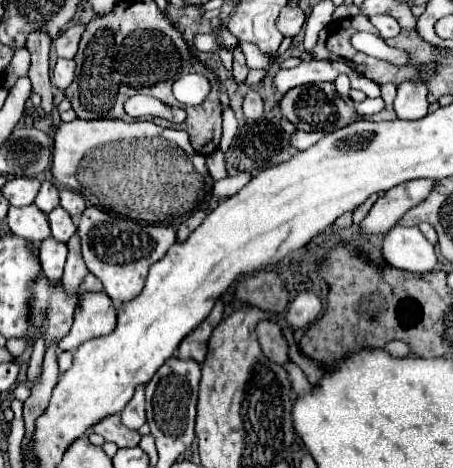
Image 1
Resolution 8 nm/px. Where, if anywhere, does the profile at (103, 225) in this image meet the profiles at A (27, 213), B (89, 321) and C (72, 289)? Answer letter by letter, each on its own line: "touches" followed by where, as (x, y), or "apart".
A: apart
B: touches (109, 297)
C: touches (81, 253)

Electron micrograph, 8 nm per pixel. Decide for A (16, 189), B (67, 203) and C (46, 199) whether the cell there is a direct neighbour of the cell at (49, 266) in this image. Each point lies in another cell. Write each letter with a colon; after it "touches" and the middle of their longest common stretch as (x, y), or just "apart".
A: apart
B: apart
C: apart

